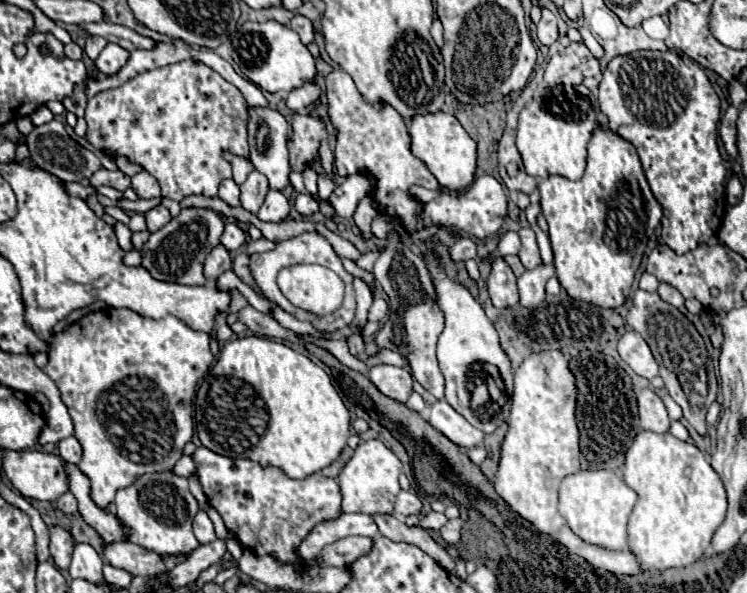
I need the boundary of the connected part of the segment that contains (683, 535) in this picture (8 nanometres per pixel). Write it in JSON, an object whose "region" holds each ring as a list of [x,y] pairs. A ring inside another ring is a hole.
{"region":[[[641,432],[633,440],[629,454],[625,454],[623,478],[627,486],[633,488],[639,496],[627,528],[629,550],[635,554],[639,566],[643,570],[665,570],[665,568],[685,568],[697,562],[711,546],[711,538],[727,512],[723,482],[707,462],[705,454],[695,444],[683,442],[671,436],[669,432],[667,434]]]}

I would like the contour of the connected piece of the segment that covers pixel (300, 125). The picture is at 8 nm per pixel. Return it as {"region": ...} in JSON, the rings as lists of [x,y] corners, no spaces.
{"region":[[[293,114],[293,132],[287,140],[289,164],[293,172],[303,172],[309,168],[311,160],[319,156],[319,146],[329,138],[327,126],[317,114]]]}

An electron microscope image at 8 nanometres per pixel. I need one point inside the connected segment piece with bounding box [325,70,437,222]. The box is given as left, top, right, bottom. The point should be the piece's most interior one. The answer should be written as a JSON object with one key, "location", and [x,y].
{"location":[377,141]}

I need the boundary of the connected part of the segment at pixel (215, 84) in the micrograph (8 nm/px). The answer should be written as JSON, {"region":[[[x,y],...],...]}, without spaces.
{"region":[[[183,60],[169,64],[165,68],[155,68],[141,72],[135,78],[127,80],[123,86],[95,94],[85,108],[87,122],[87,140],[99,150],[111,150],[119,156],[129,158],[143,166],[161,186],[163,198],[181,202],[191,194],[201,194],[207,198],[217,196],[217,188],[225,178],[231,178],[231,162],[223,158],[223,152],[249,158],[247,146],[247,100],[227,80],[223,80],[213,68]]]}

